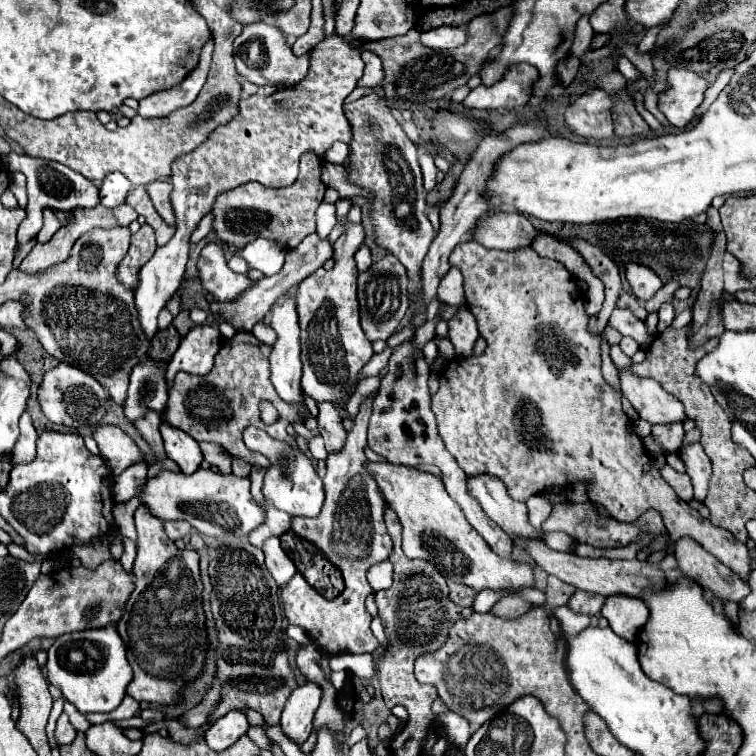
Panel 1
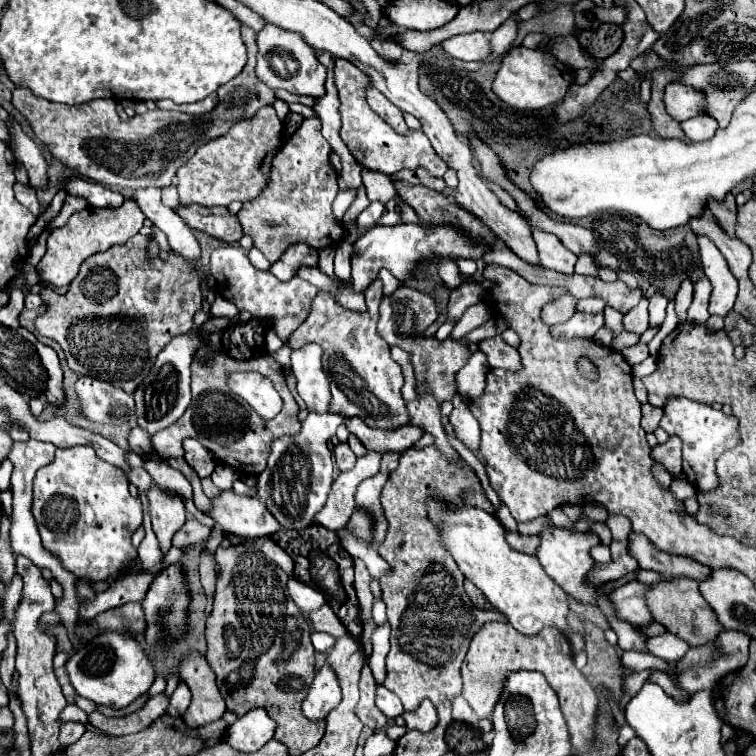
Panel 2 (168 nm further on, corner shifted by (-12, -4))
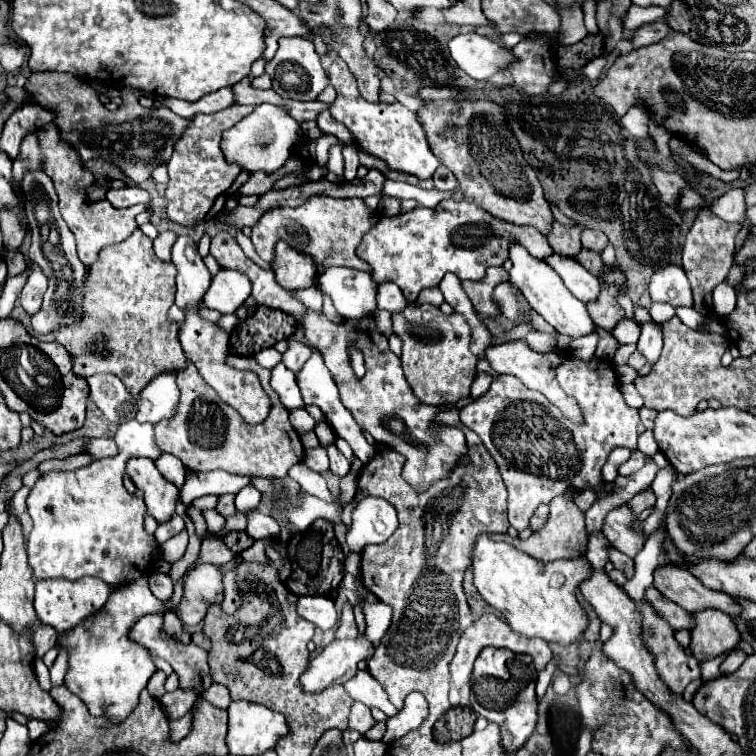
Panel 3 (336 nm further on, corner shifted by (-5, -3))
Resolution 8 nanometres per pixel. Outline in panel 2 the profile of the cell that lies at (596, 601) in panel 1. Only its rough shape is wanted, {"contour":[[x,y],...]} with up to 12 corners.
{"contour":[[630,581],[612,593],[616,615],[634,625],[654,623],[648,589]]}

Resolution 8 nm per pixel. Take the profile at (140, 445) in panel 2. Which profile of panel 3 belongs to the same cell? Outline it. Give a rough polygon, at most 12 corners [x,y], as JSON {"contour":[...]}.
{"contour":[[119,426],[117,456],[41,474],[27,496],[37,580],[151,570],[131,458],[153,426]]}

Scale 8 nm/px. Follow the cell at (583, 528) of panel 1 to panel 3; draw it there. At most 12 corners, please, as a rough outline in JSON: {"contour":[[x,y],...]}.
{"contour":[[659,564],[653,586],[687,612],[737,606],[703,586],[689,570]]}

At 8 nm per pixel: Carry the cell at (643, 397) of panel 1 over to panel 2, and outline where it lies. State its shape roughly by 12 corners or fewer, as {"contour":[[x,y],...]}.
{"contour":[[670,399],[660,427],[682,441],[682,471],[718,485],[716,459],[740,443],[738,419]]}

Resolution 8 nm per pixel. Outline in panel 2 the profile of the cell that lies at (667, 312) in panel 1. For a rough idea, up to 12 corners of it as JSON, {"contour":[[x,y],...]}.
{"contour":[[684,279],[676,291],[674,303],[680,323],[694,297],[690,279]]}

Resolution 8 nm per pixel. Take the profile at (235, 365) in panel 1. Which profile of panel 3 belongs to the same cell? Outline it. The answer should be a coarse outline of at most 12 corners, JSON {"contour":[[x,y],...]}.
{"contour":[[255,358],[273,402],[247,424],[195,364],[177,374],[181,410],[155,426],[157,448],[193,472],[287,476],[303,460],[289,410]]}

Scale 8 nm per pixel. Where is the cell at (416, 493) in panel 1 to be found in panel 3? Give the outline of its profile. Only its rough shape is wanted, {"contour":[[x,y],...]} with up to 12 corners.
{"contour":[[493,542],[473,584],[513,632],[569,644],[587,628],[583,558],[541,562]]}

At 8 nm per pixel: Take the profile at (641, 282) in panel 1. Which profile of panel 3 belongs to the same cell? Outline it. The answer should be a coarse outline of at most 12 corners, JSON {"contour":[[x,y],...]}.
{"contour":[[641,324],[637,350],[655,364],[663,348],[661,326]]}

